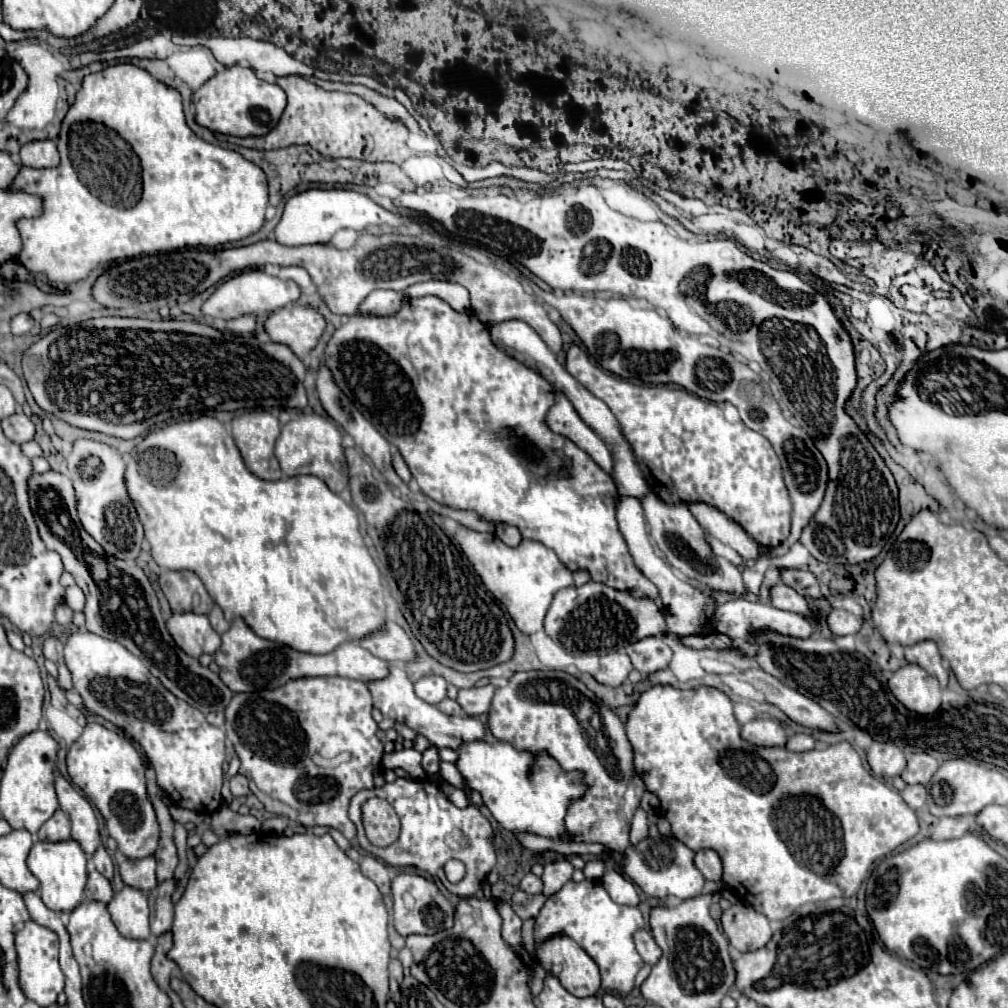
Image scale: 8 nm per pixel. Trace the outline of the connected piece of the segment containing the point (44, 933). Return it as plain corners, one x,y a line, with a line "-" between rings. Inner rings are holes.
26,921
22,927
16,927
16,953
18,953
18,981
22,993
36,1001
40,1007
48,1007
56,1001
58,993
64,989
64,973
58,965
58,937
50,929

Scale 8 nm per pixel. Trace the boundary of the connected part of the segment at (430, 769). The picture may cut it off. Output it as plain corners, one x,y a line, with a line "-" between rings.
430,747
428,751
422,753
422,769
428,775
438,773
438,763
440,763
440,757
438,757
438,749
436,747

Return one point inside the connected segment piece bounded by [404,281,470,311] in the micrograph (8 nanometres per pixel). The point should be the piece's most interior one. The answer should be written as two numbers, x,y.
454,293

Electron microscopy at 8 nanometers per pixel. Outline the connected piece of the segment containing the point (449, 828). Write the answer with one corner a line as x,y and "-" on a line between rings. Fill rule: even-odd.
398,777
394,783
386,783
384,787
374,787
374,789
366,789
366,791
356,793
350,801
350,819
358,827
358,837
356,837
358,845
366,853
380,857
382,861
386,861
388,865
394,865
394,867
416,867
420,871
428,871
430,875
438,877
450,893
454,893
458,897
472,897
482,887
486,875
496,865
490,821
472,803
464,809
456,807
444,795
444,791
438,785
430,783
428,779
416,781
416,779
-
370,797
382,797
382,799
390,801
390,805
396,809
398,817
402,817
400,837
388,847
376,847
364,835
364,827
362,827
360,817
362,817
362,805
-
458,837
466,839
466,847
460,847
-
450,859
460,859
466,865
466,875
458,883
450,883
444,875
444,863

